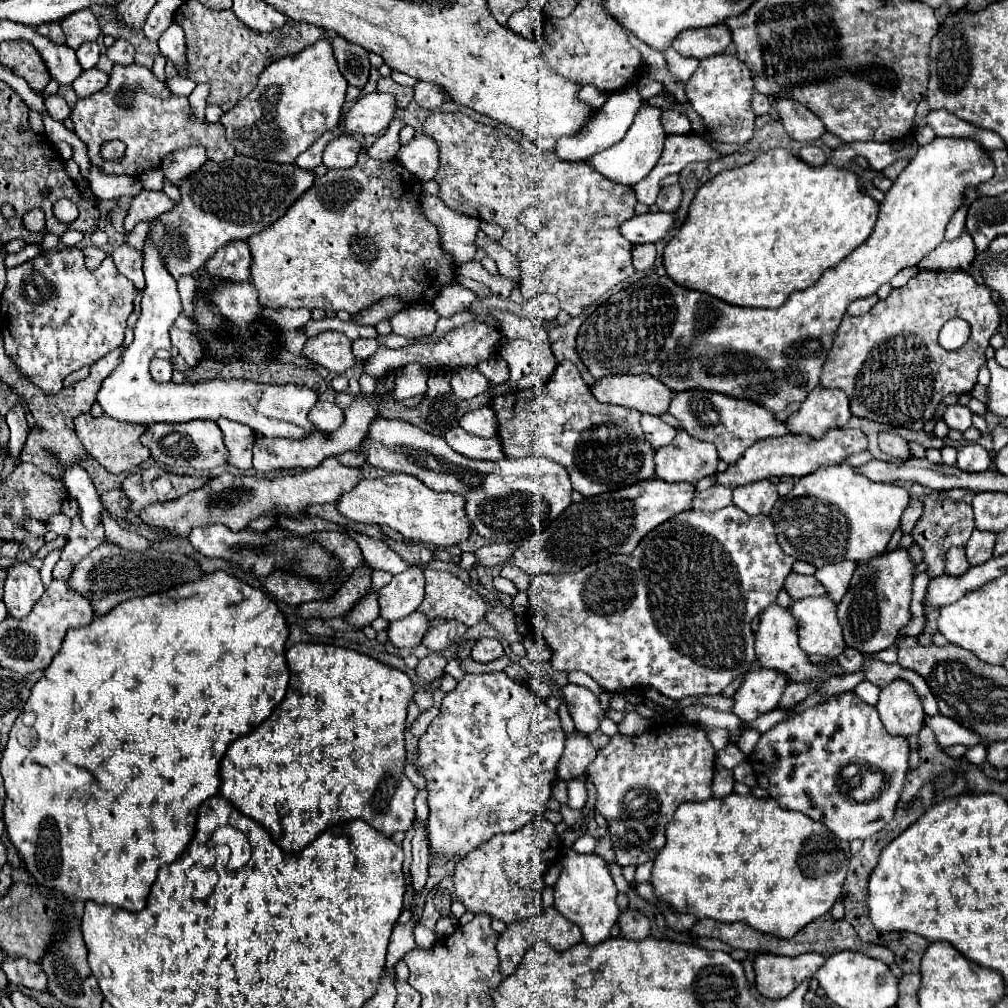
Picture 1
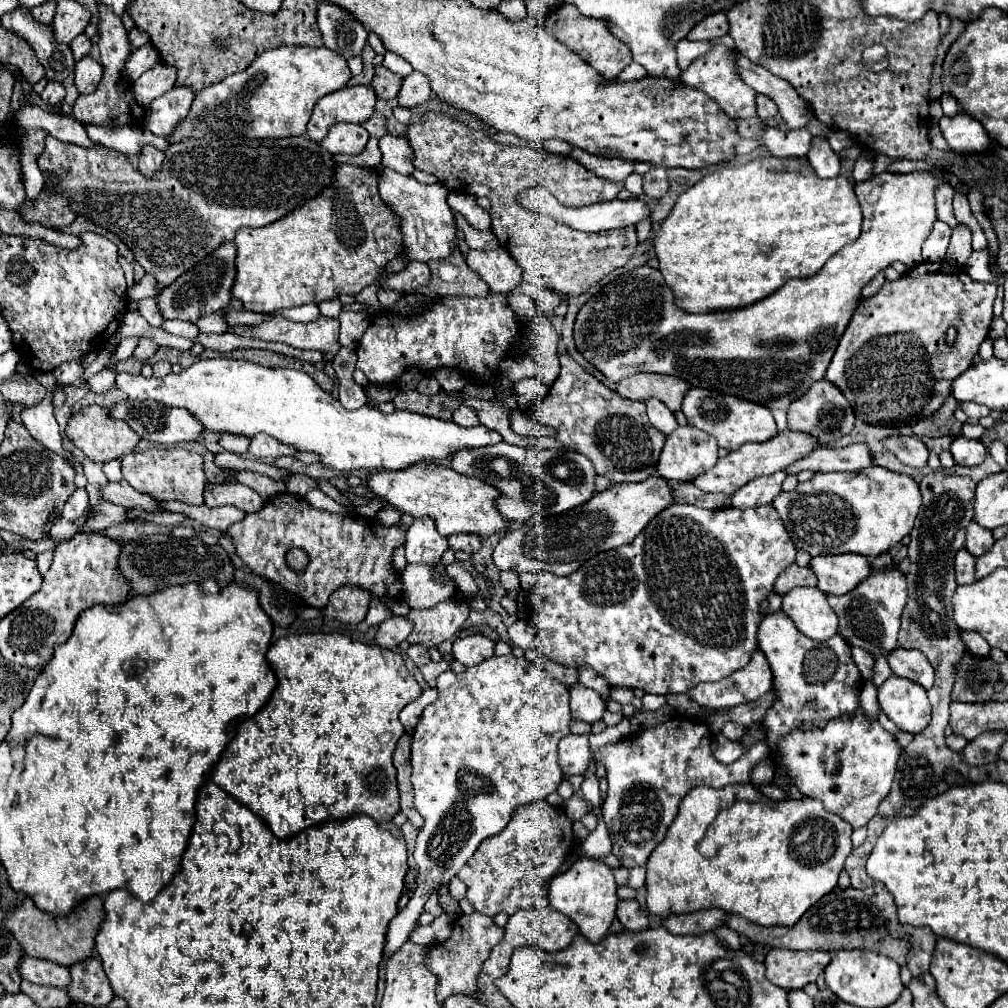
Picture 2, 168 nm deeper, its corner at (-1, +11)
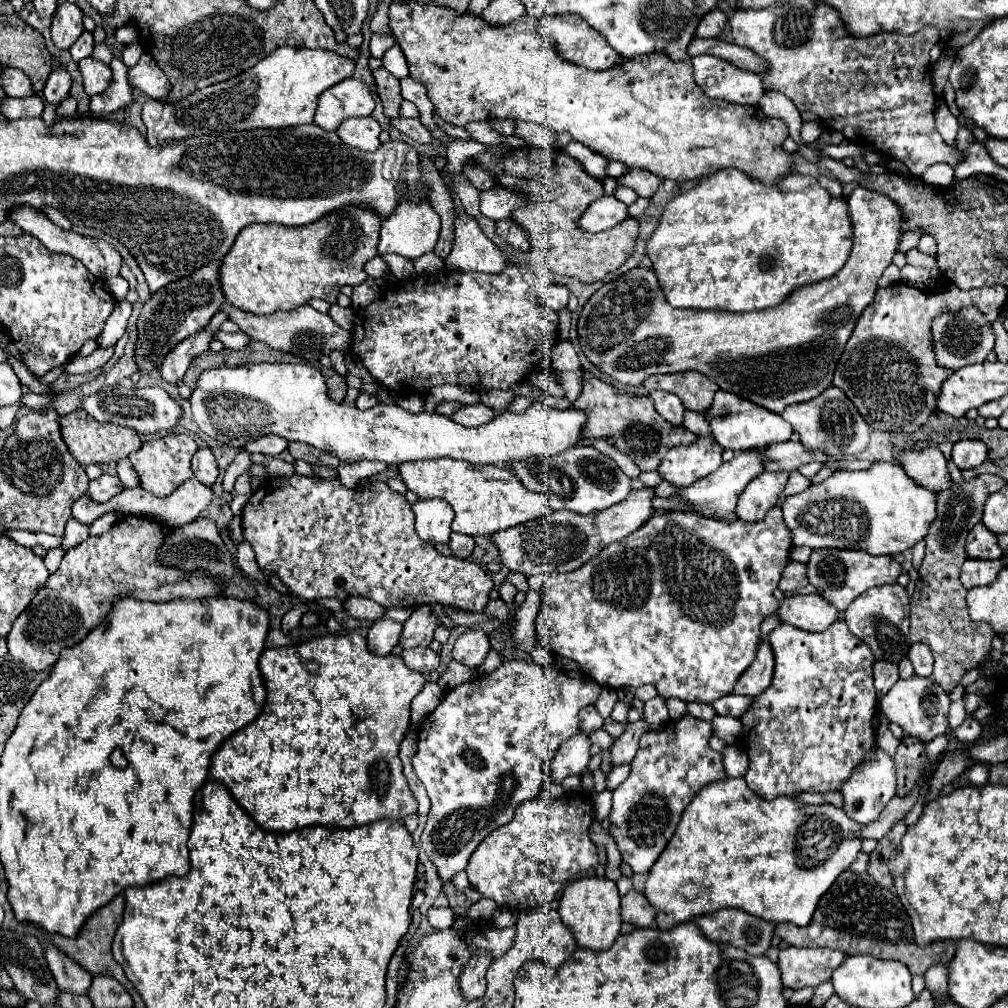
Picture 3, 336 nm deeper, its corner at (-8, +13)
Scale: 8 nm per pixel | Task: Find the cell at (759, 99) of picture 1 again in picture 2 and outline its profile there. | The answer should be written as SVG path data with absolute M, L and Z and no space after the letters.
M757 95L757 113L759 113L761 119L773 117L777 113L777 105L765 95Z

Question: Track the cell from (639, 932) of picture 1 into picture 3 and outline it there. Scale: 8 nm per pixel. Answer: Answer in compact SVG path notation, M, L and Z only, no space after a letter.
M632 889L622 897L622 919L624 919L624 923L632 923L634 927L652 927L654 917L656 917L656 911L642 893Z

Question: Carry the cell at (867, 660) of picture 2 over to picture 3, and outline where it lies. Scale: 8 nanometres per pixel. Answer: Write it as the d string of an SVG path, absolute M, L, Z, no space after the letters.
M876 661L876 665L874 665L874 679L876 679L876 695L882 697L900 679L896 663Z

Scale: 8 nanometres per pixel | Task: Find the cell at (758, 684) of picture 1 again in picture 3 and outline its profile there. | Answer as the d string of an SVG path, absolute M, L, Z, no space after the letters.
M762 641L762 645L758 645L756 649L754 663L746 669L746 673L742 673L742 677L738 677L734 685L734 693L756 697L770 685L772 673L774 673L774 653L770 645Z

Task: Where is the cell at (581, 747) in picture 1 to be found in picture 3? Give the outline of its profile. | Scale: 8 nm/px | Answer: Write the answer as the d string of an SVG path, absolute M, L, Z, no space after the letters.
M584 733L572 735L564 741L552 759L546 761L546 771L552 781L562 783L564 777L582 775L590 761L590 739Z

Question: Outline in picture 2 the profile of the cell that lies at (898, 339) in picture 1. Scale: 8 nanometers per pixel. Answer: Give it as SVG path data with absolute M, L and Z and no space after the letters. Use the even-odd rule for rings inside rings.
M947 261L915 265L897 281L885 281L873 297L861 299L837 345L825 379L843 391L857 419L865 423L901 427L933 415L951 395L951 383L971 367L973 355L987 337L993 321L995 293L995 283L975 281L967 271L953 267ZM951 325L957 329L957 339L953 343L945 337Z

